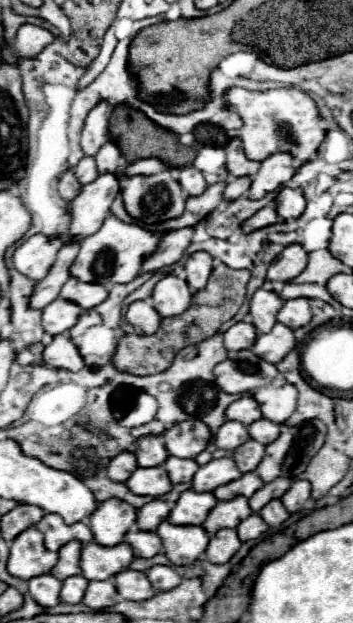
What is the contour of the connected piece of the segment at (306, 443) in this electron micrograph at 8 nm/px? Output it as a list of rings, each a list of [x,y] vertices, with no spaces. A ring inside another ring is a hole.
[[[308,420],[308,422],[294,426],[294,428],[282,426],[280,436],[272,444],[266,446],[266,456],[262,458],[262,462],[258,464],[258,468],[254,472],[262,478],[262,482],[270,482],[278,476],[296,478],[306,470],[310,458],[322,448],[324,440],[326,440],[326,424],[322,420]]]

